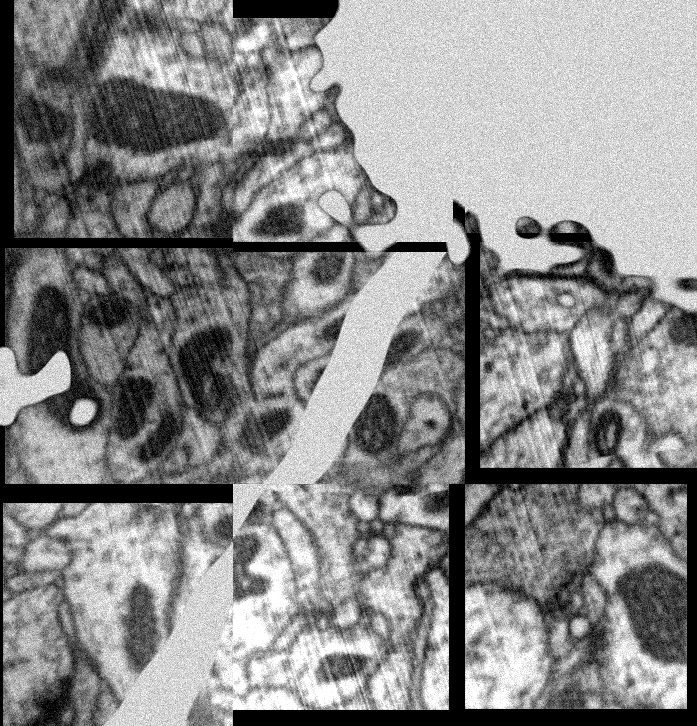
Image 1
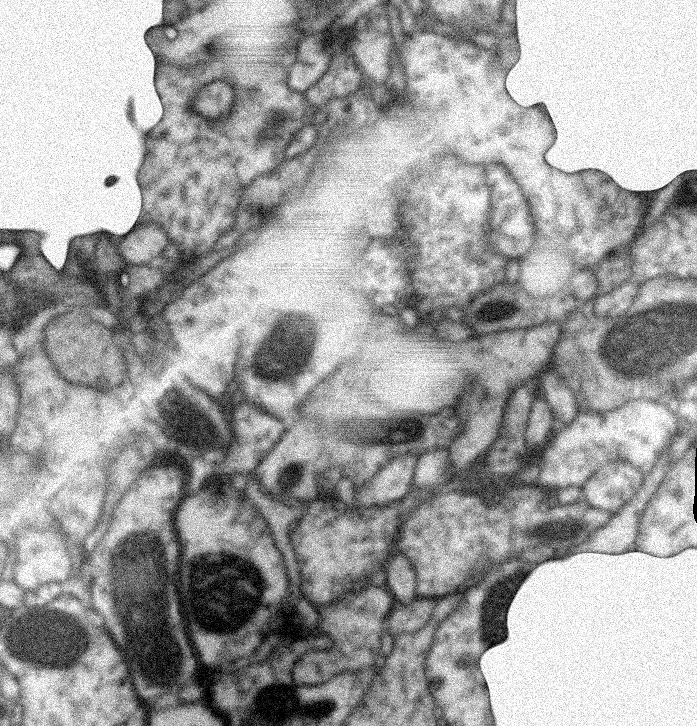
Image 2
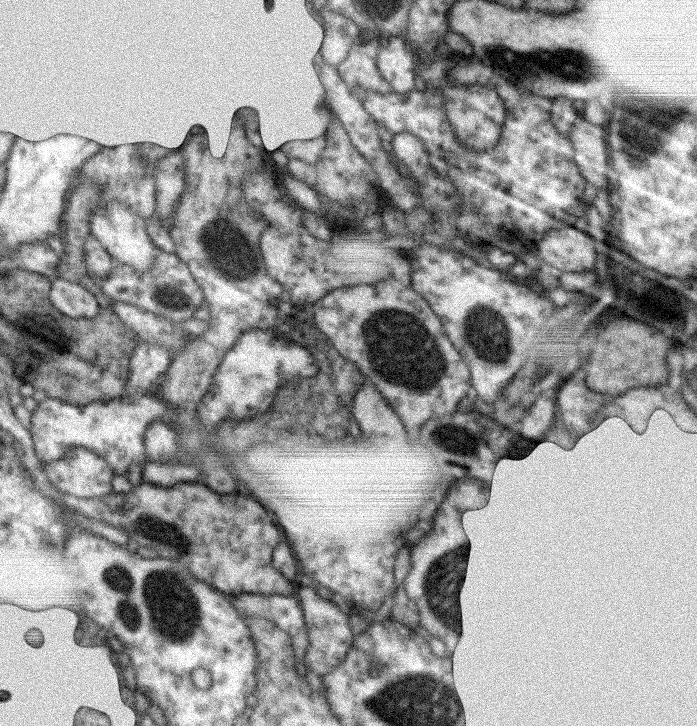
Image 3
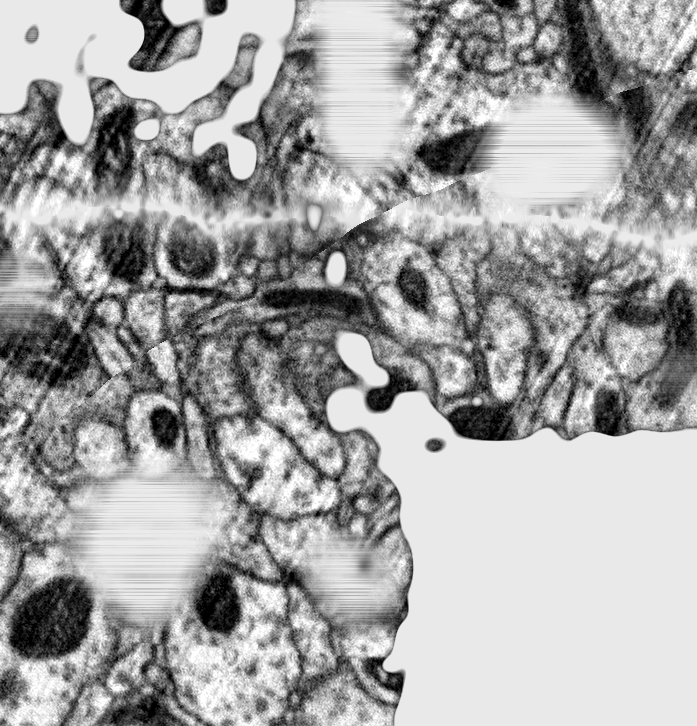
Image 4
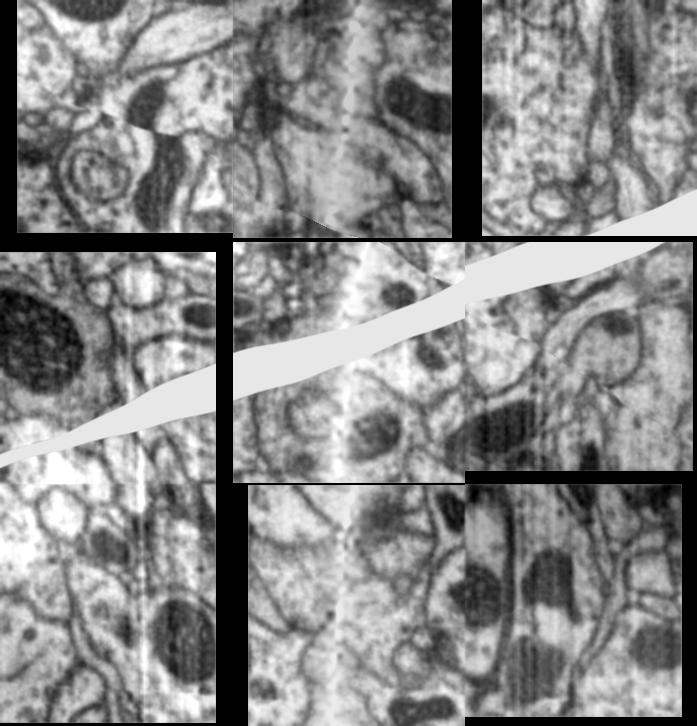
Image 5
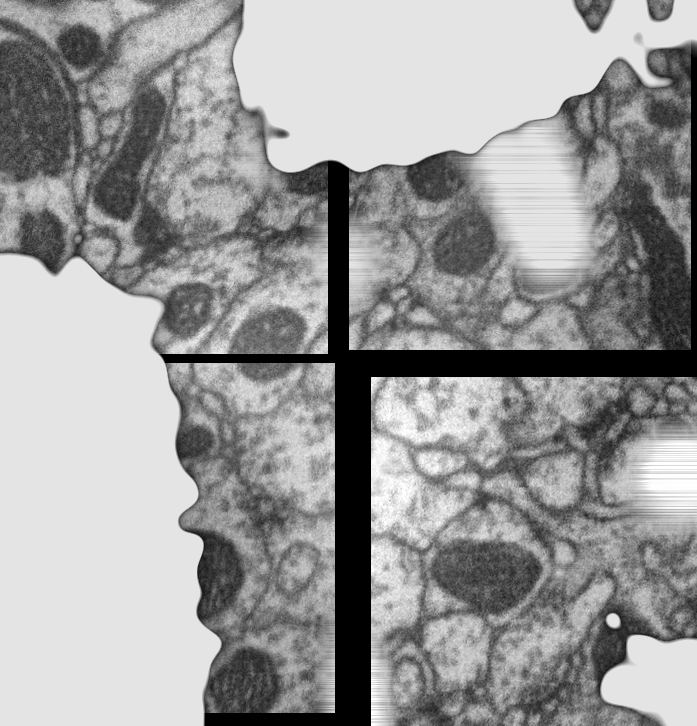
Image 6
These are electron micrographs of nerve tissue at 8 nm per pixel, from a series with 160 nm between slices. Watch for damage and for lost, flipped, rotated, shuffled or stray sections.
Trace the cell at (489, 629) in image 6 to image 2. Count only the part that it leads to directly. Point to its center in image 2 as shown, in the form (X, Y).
(403, 618)

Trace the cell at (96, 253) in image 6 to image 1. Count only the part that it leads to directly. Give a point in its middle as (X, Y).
(172, 210)

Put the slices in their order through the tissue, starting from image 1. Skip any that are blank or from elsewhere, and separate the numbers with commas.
1, 4, 5, 2, 3, 6

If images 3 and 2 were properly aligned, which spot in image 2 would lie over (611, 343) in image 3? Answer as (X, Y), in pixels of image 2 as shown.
(92, 337)

